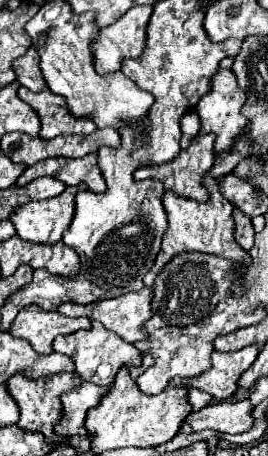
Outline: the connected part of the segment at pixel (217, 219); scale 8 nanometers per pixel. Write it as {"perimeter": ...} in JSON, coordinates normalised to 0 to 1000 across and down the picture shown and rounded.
{"perimeter":[[[892,314],[877,336],[840,336],[840,340],[825,340],[825,344],[802,349],[795,371],[772,379],[772,388],[757,397],[765,410],[780,414],[780,428],[787,428],[787,436],[772,445],[735,445],[720,436],[675,436],[675,432],[631,423],[631,419],[608,428],[608,454],[623,463],[631,498],[616,507],[608,537],[601,537],[601,550],[593,550],[593,559],[578,568],[578,581],[549,599],[549,607],[534,612],[549,629],[563,629],[563,634],[578,629],[578,607],[586,607],[593,590],[608,590],[608,581],[623,581],[623,572],[638,572],[638,564],[653,564],[668,555],[780,555],[780,559],[840,564],[840,568],[869,572],[869,590],[854,594],[854,607],[869,616],[884,616],[884,621],[907,621],[907,612],[892,607],[892,599],[907,599],[914,586],[937,581],[937,559],[914,546],[892,546],[892,537],[869,524],[869,476],[862,476],[869,450],[817,423],[817,410],[810,410],[810,397],[802,397],[802,388],[862,379],[862,371],[914,344],[914,331],[899,331],[899,322],[922,322],[922,331],[937,331],[929,314],[922,318]]]}

